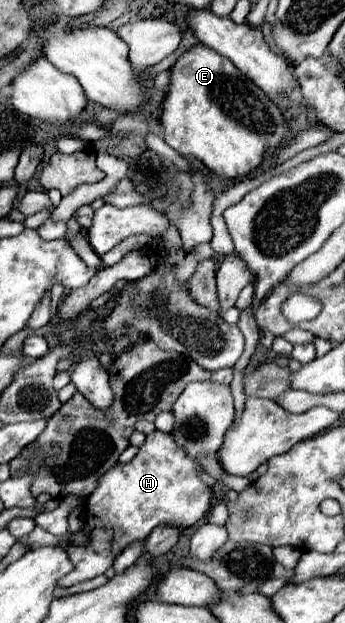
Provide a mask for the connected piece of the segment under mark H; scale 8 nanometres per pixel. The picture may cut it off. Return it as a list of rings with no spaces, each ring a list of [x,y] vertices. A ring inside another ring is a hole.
[[[153,430],[147,434],[137,456],[127,464],[115,464],[105,476],[101,476],[95,492],[85,504],[85,528],[89,536],[87,546],[67,546],[75,568],[59,580],[59,586],[71,586],[83,580],[91,580],[105,574],[113,564],[113,558],[131,542],[143,540],[159,524],[193,526],[205,518],[211,508],[211,488],[201,480],[203,466],[193,460],[183,448],[177,448],[173,434]]]

